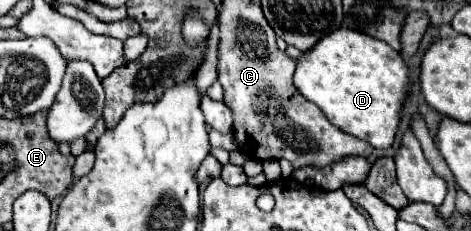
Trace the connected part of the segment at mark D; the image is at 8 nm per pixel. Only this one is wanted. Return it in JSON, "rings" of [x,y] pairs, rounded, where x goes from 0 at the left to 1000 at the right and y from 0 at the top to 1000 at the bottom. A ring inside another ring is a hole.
{"rings":[[[722,117],[718,134],[688,152],[662,212],[641,229],[633,247],[624,316],[624,377],[637,394],[645,429],[671,446],[705,541],[713,541],[739,584],[781,610],[794,645],[820,645],[837,610],[854,489],[854,446],[866,403],[862,359],[866,359],[866,299],[845,221],[837,221],[820,177],[794,169],[769,134],[735,117]]]}

